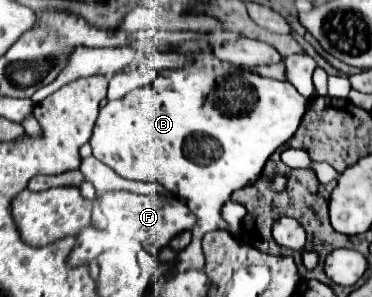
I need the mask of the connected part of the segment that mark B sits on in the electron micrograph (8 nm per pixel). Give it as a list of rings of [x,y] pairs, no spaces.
[[[210,54],[192,56],[196,58],[194,64],[180,70],[162,70],[152,84],[132,90],[120,100],[106,102],[106,106],[100,108],[100,116],[90,138],[94,158],[110,166],[118,176],[140,182],[158,182],[178,198],[184,198],[188,208],[198,216],[198,226],[192,230],[194,240],[188,248],[178,252],[178,264],[165,275],[168,278],[184,270],[204,270],[200,242],[206,232],[228,230],[228,225],[232,233],[240,229],[247,210],[241,204],[231,201],[230,194],[254,180],[262,172],[270,154],[292,138],[310,102],[288,82],[278,82],[246,72],[240,66],[222,62]]]

